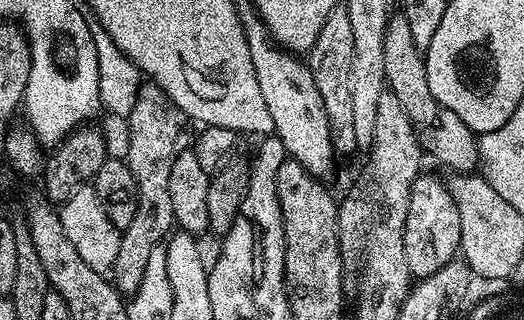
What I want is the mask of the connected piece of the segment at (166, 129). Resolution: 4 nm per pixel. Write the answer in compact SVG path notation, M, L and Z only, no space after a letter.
M152 81L142 82L135 97L135 105L127 117L129 123L129 144L125 147L123 158L131 169L131 177L135 177L137 186L137 208L131 225L122 231L119 241L119 254L115 257L115 265L111 272L111 282L122 296L131 297L139 289L139 281L143 281L143 272L147 269L147 260L163 240L174 230L173 210L171 209L171 168L175 166L175 157L179 153L190 150L191 121L167 97L163 89L159 89Z

